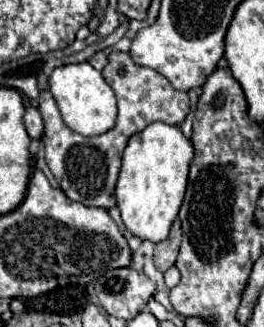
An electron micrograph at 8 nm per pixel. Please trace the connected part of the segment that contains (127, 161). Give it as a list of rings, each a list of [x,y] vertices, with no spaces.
[[[157,121],[129,139],[121,159],[115,197],[117,207],[121,209],[123,223],[133,235],[153,243],[167,239],[169,227],[183,203],[191,161],[193,145],[177,125]]]

